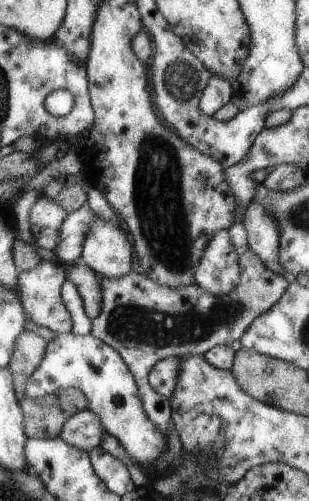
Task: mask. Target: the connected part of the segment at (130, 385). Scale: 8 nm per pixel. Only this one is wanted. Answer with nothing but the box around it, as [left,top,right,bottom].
[25,333,168,474]

